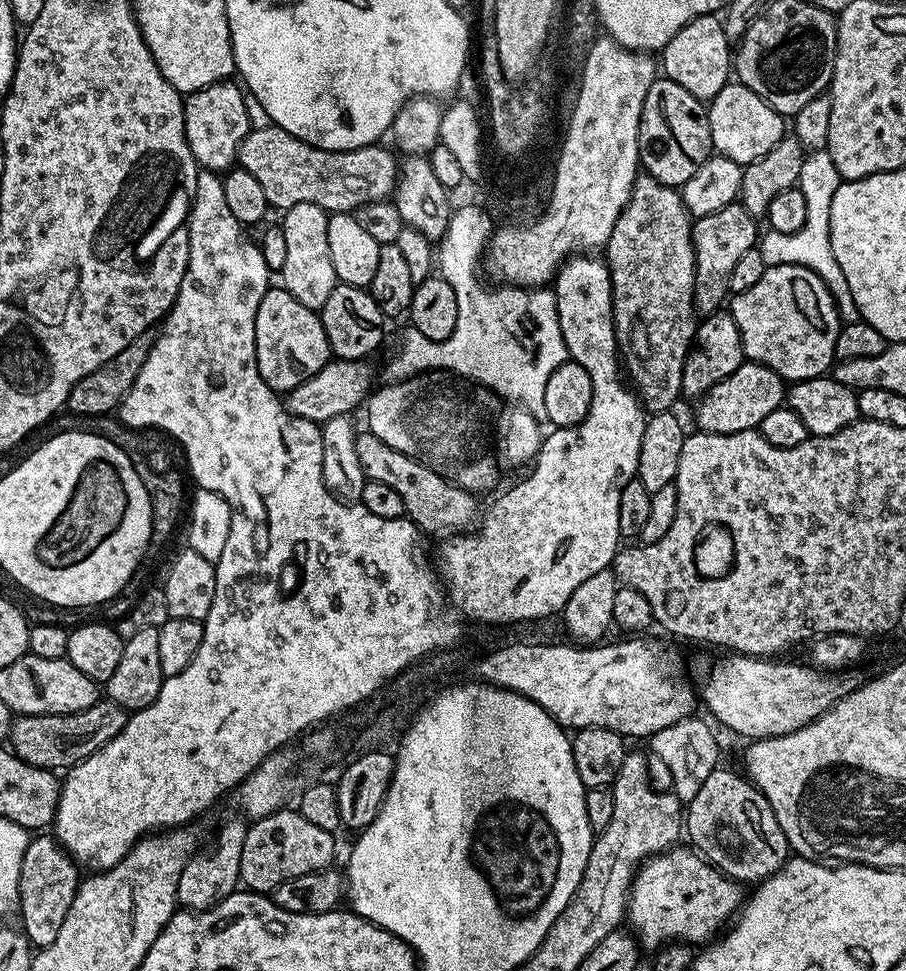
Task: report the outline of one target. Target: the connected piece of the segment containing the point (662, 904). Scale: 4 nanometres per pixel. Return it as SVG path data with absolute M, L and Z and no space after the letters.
M673 846L657 856L649 856L632 878L626 920L632 923L631 931L641 949L655 950L673 942L703 945L739 913L746 899L746 892L737 881L713 868L695 848L680 847Z

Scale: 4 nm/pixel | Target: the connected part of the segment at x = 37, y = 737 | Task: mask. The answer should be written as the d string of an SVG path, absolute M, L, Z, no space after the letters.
M98 698L94 706L86 706L86 710L70 714L17 715L12 725L10 744L16 756L30 766L67 770L122 734L129 715L127 708L118 706L118 702L107 698Z

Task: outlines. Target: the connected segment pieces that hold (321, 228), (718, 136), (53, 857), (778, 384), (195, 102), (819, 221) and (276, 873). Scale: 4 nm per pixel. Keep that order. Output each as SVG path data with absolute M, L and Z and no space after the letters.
M298 202L298 206L287 209L283 213L282 227L286 234L286 263L278 273L282 287L294 294L302 306L319 310L326 306L326 298L338 283L334 274L334 262L330 262L330 245L326 243L326 222L329 213L310 202Z
M739 82L725 84L707 105L707 109L713 149L742 166L762 158L762 154L770 154L770 150L774 150L774 146L778 146L786 134L785 117L775 112L762 98L758 98L754 90Z
M36 834L29 839L26 854L22 854L18 917L22 931L33 949L50 946L50 942L58 938L58 930L62 930L62 922L66 922L66 913L70 910L70 902L74 902L74 894L80 887L81 879L82 872L77 861L72 859L55 835Z
M745 362L722 382L710 386L710 390L695 401L696 425L701 432L714 434L738 434L759 429L762 418L770 410L781 407L786 400L786 382L777 372L764 364Z
M231 79L221 80L197 92L189 92L183 97L184 133L192 156L201 169L223 174L237 163L241 142L250 130L245 89Z
M827 150L809 151L802 162L802 174L798 181L798 186L802 190L802 198L806 202L803 226L790 234L765 231L765 236L763 233L759 237L758 247L762 258L770 266L793 264L794 266L806 266L806 270L814 270L814 274L818 274L818 278L826 282L836 308L840 312L841 321L856 322L860 320L860 311L852 303L846 274L842 274L842 266L838 266L838 258L834 258L834 250L830 246L830 202L834 202L834 190L838 190L841 182L838 166L834 166L834 158L830 158Z
M285 806L248 824L246 842L242 845L239 878L239 883L247 891L268 894L286 882L286 878L298 878L298 874L322 872L333 867L337 837L322 830L322 826L314 826L314 822L302 818L299 810L292 809L291 812L290 808Z

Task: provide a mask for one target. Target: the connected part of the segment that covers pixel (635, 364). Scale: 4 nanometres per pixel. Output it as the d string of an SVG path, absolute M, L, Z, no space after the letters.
M640 174L637 175L636 183L632 185L632 193L618 218L618 222L614 222L614 230L610 234L606 245L606 253L608 252L606 263L610 274L610 282L612 283L612 321L616 331L616 347L622 357L623 371L626 373L636 395L639 396L641 404L649 413L669 411L673 407L672 403L678 398L681 399L682 396L680 387L682 386L682 374L684 373L684 359L688 357L688 349L692 347L698 323L696 305L692 303L694 282L696 281L696 251L692 245L693 223L693 217L688 215L688 207L684 205L683 195L677 189L658 182L653 176Z

